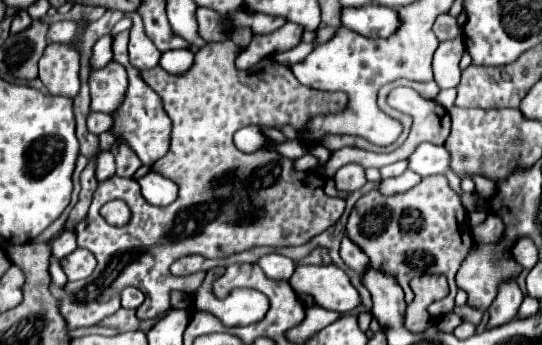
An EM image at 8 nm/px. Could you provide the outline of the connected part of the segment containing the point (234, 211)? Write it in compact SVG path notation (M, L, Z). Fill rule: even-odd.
M220 41L220 43L206 43L198 49L194 57L194 65L182 73L174 75L164 71L162 67L154 67L142 73L144 81L162 97L164 109L168 117L172 119L174 131L172 131L172 145L166 153L166 157L158 159L154 163L154 171L162 175L170 175L170 179L180 187L178 199L172 205L166 207L154 207L150 205L140 190L140 185L135 179L128 179L114 175L108 181L100 183L90 211L86 215L86 225L78 225L78 245L88 249L90 253L96 253L96 269L86 281L68 283L64 287L66 297L60 301L60 311L68 323L68 329L76 327L88 327L100 323L104 317L116 313L120 309L120 291L128 285L136 285L140 291L144 291L146 301L140 305L136 315L140 319L156 319L164 311L168 311L172 305L168 299L158 301L158 287L160 283L166 283L162 287L168 287L170 281L170 265L182 257L200 253L204 257L212 259L224 259L230 253L240 253L256 245L268 245L268 247L284 247L284 245L300 245L318 235L320 231L328 229L332 223L340 219L344 213L344 199L332 199L324 193L324 181L318 175L318 179L310 179L310 173L296 171L292 159L280 159L280 153L272 147L272 143L260 147L254 153L242 153L232 143L232 135L246 125L256 127L294 127L296 137L300 139L306 135L308 119L314 115L330 115L340 113L346 109L346 95L340 93L340 99L328 99L330 95L324 91L306 89L300 85L290 71L288 65L278 63L272 57L262 59L254 69L236 69L234 57L232 57L232 41ZM112 199L122 199L132 209L132 221L126 227L108 229L108 223L102 219L100 207Z

